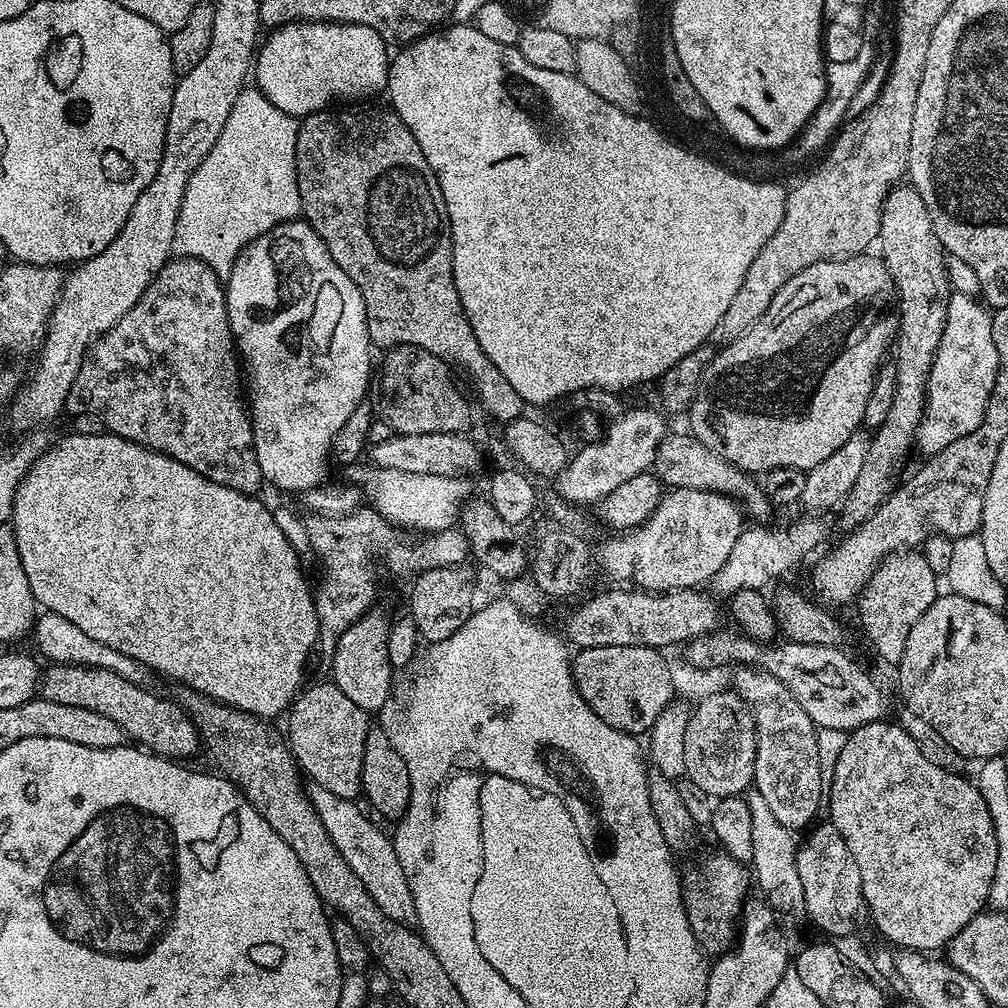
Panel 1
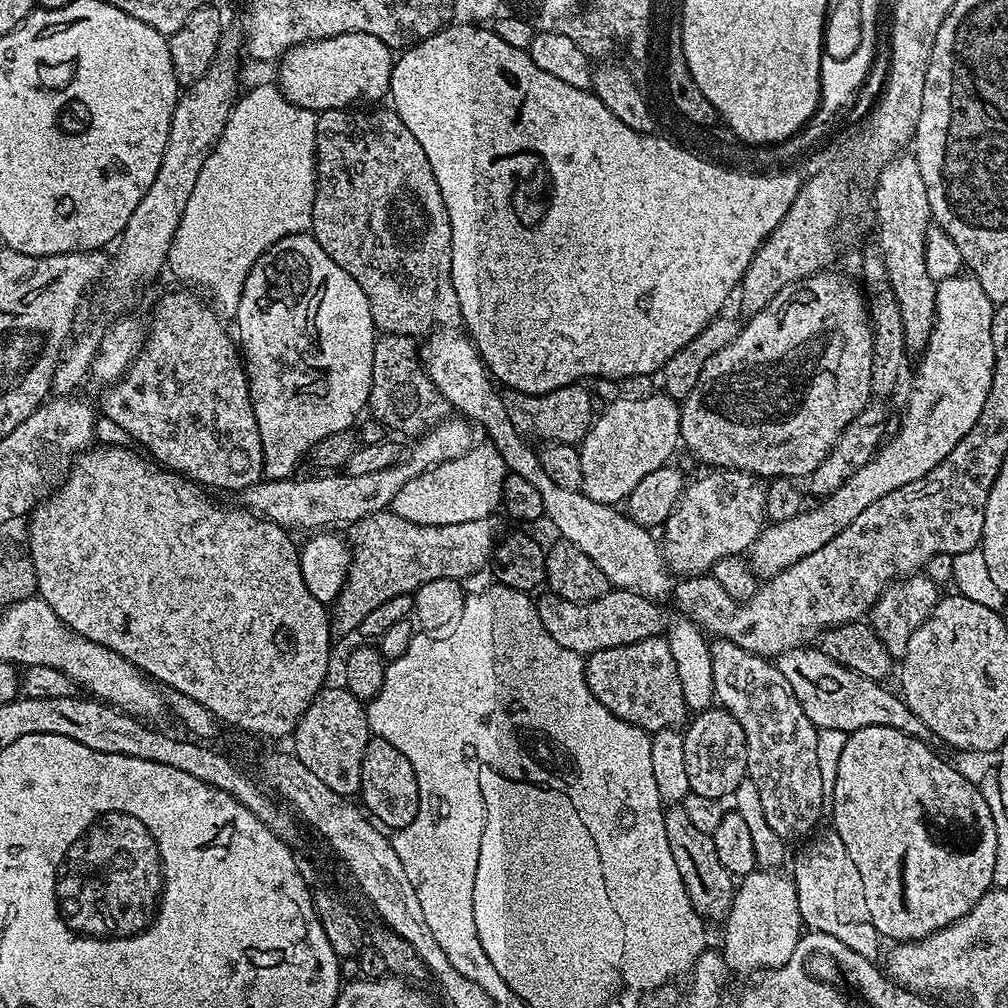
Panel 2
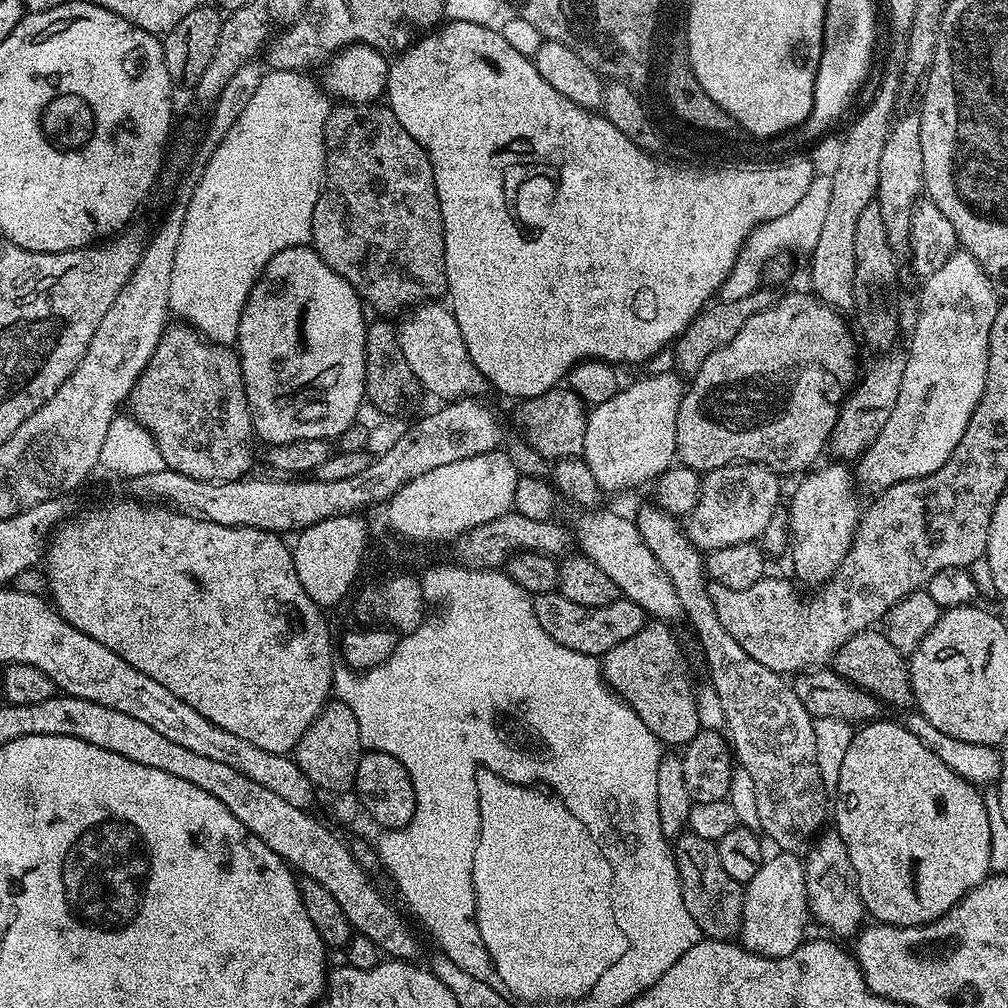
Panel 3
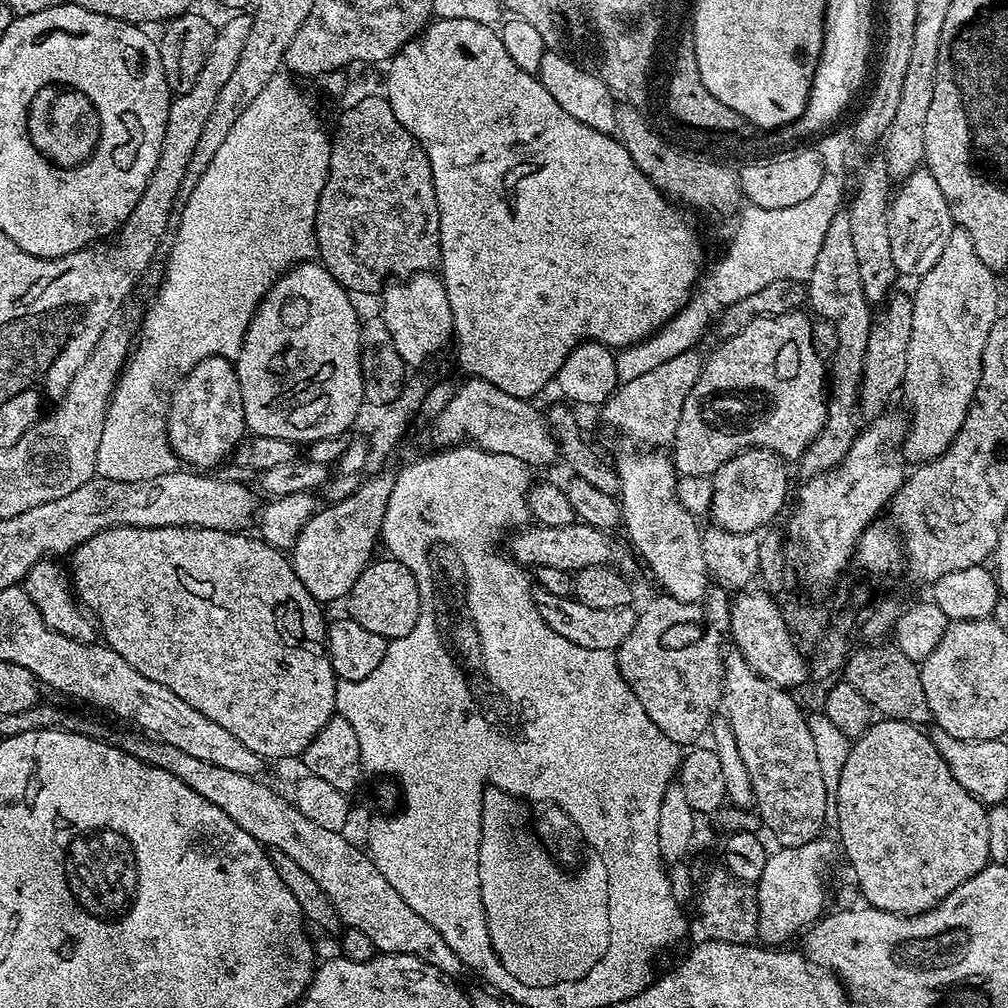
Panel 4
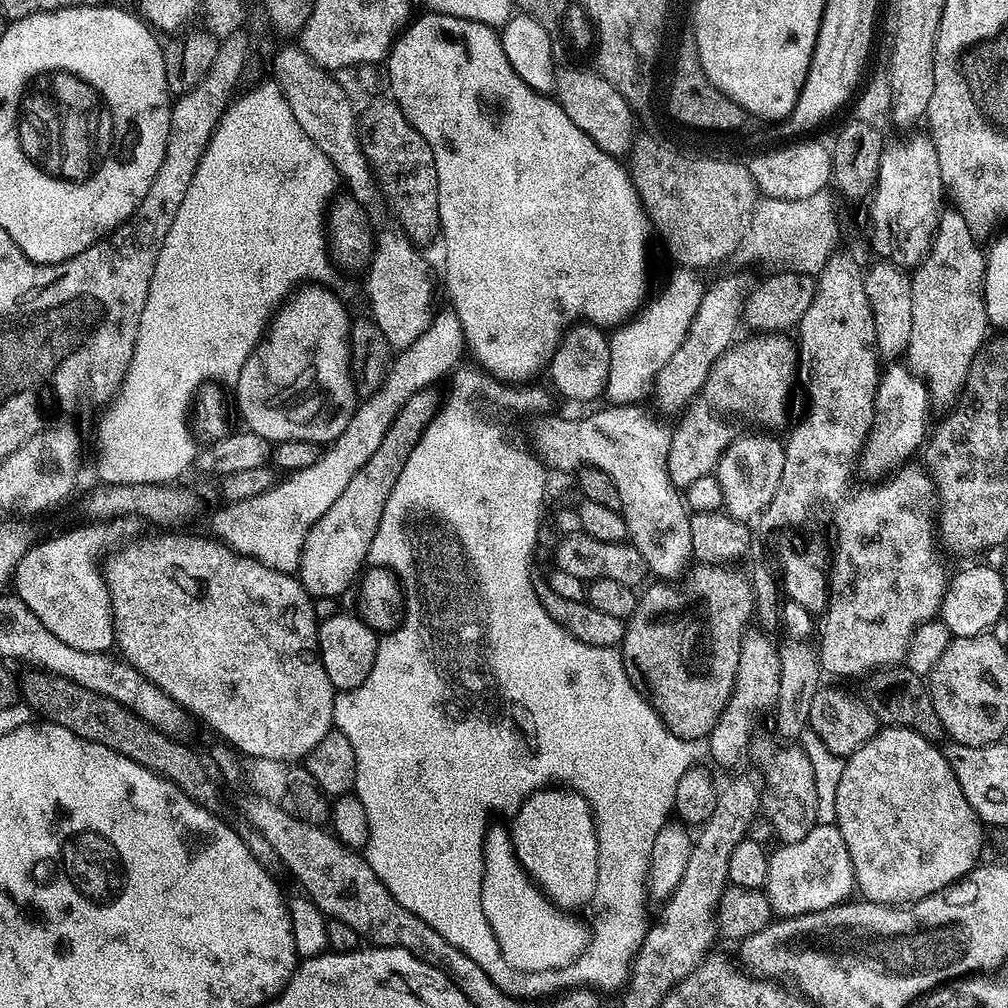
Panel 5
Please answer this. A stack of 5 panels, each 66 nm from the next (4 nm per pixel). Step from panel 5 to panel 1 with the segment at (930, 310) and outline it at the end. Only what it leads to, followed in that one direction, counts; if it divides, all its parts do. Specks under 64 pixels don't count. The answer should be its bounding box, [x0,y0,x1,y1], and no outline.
[710,292,998,598]

